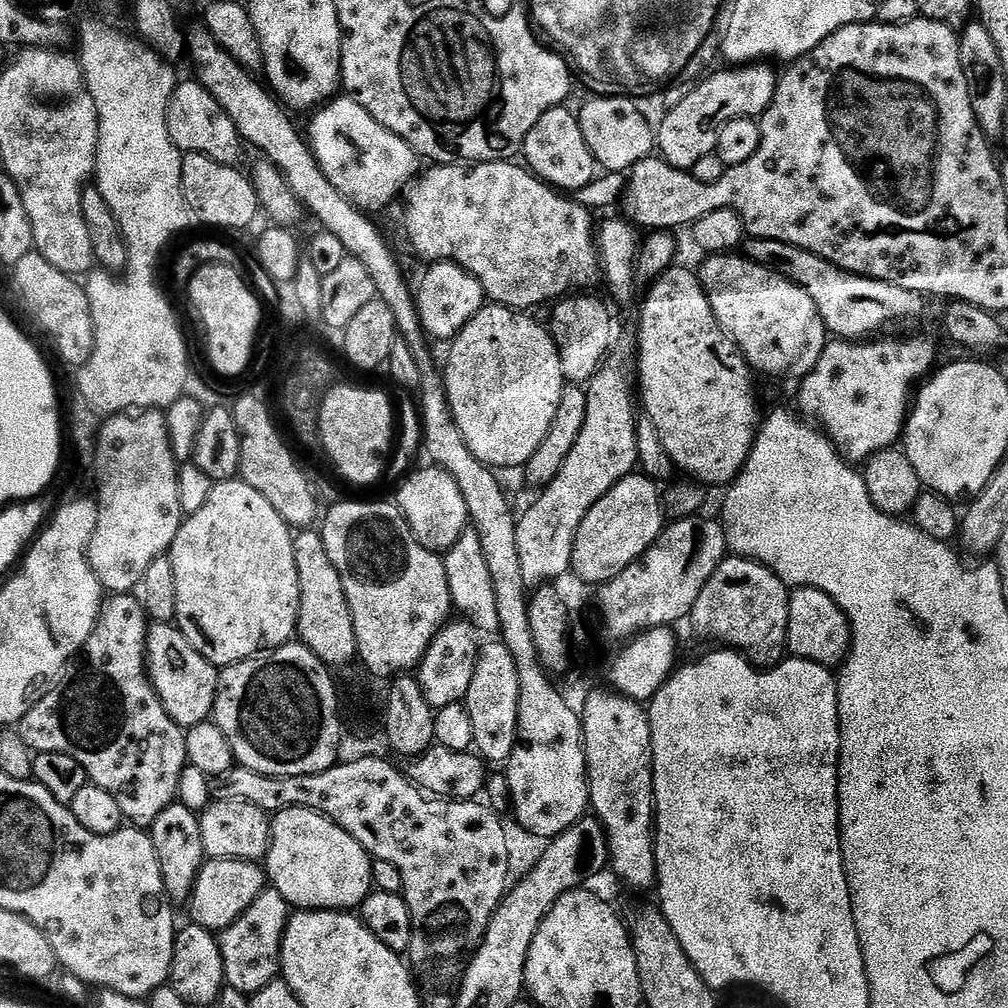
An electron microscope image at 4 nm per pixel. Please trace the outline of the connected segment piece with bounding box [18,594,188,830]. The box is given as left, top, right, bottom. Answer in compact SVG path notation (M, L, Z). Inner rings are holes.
M109 595L100 605L100 617L75 661L76 668L75 664L69 667L63 677L64 684L53 683L18 725L22 742L33 753L57 752L80 762L87 779L106 790L106 794L114 794L125 821L141 830L151 829L158 814L177 799L179 779L188 764L185 729L172 721L146 671L149 627L150 617L135 595Z

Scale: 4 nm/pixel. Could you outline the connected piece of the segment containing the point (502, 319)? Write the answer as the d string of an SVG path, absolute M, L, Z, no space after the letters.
M489 303L451 341L448 365L442 368L458 430L462 430L474 458L493 470L527 465L558 414L558 398L562 398L566 383L551 331L528 316L515 308Z

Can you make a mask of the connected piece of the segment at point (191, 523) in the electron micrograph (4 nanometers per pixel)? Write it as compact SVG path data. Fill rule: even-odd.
M242 478L213 483L210 498L206 498L206 506L202 506L202 510L198 510L181 523L170 549L170 559L174 570L174 590L176 591L175 627L179 628L180 633L188 639L190 646L194 646L194 650L198 650L198 654L205 656L210 663L217 666L240 664L244 660L250 660L274 648L281 648L297 635L296 623L300 617L300 587L298 586L298 566L294 562L293 529L282 518L282 514L278 514L278 510L274 510L274 506L270 506L270 502L266 502L266 498L262 498L262 494L258 494L258 490L254 490L254 486L250 486Z

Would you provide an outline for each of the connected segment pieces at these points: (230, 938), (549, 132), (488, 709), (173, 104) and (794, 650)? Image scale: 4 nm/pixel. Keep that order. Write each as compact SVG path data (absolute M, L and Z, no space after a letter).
M265 887L254 902L232 923L219 933L220 953L224 963L226 984L245 994L262 990L271 980L281 975L280 943L288 924L290 906L274 887Z
M567 107L552 108L530 130L522 149L523 159L527 167L545 184L575 194L582 186L595 180L598 175L598 165L591 154L586 140L583 138L582 126L575 111L567 112Z
M503 642L488 644L479 649L474 678L466 697L470 723L473 727L473 745L481 760L489 765L503 765L515 748L518 730L518 670L510 650Z
M195 79L177 83L172 100L168 104L168 129L170 138L176 143L181 153L197 152L203 156L214 158L223 164L235 165L240 156L242 141L234 122L230 122L230 114L218 106L214 94L206 90Z
M811 586L797 587L791 593L786 648L795 659L823 664L825 668L832 670L843 665L851 646L852 628L842 609L826 593Z

